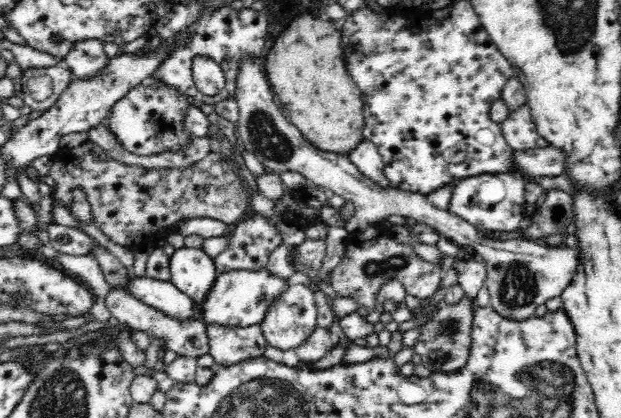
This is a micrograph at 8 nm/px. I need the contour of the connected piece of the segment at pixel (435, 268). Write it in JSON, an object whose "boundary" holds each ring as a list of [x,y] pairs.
{"boundary":[[[375,226],[348,233],[342,261],[330,273],[330,285],[341,297],[350,297],[368,311],[376,308],[376,293],[383,282],[396,278],[404,285],[406,294],[416,298],[430,298],[442,280],[442,269],[435,263],[424,261],[410,244],[397,242],[394,237],[385,236]]]}

